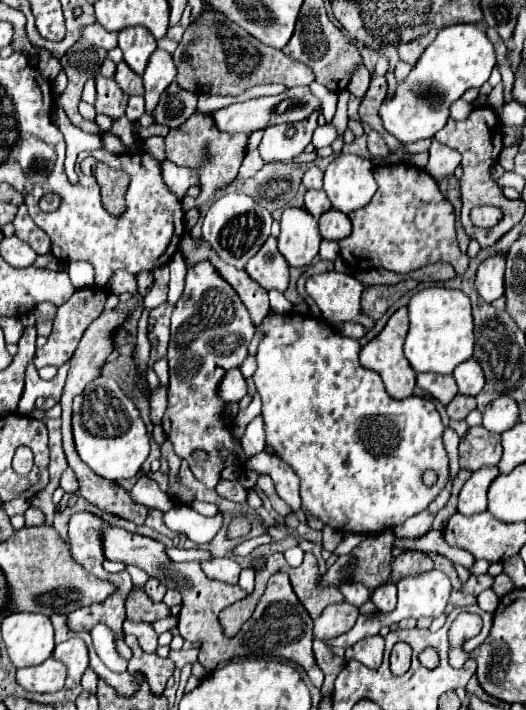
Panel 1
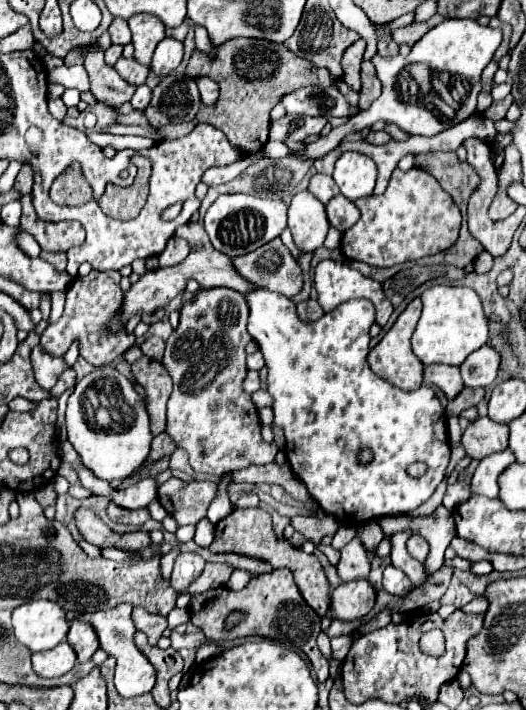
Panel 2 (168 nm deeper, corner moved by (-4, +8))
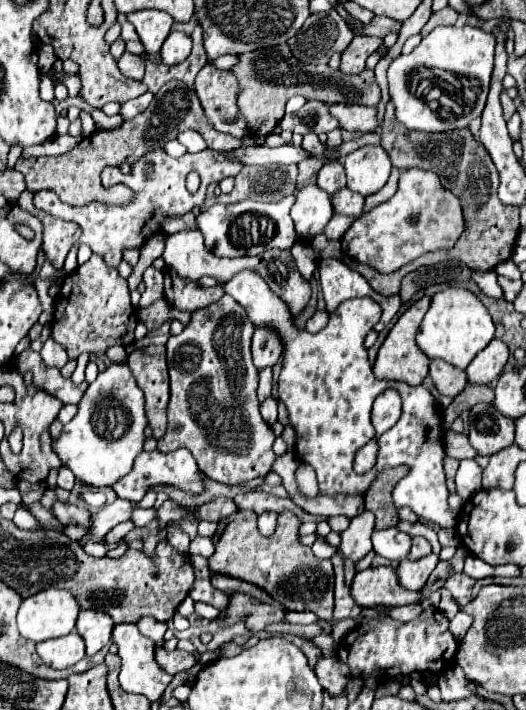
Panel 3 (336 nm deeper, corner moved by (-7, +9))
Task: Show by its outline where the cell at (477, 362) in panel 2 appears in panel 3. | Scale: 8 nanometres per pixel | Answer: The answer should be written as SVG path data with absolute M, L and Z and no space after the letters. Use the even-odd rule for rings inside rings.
M492 340L466 368L468 380L474 384L490 384L496 380L508 360L508 346L502 340Z

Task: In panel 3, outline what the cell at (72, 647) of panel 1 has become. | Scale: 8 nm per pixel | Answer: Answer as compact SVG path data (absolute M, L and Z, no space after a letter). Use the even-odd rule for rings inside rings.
M82 610L76 622L76 630L86 642L86 656L94 656L102 646L110 642L114 620L110 620L110 616L102 612Z

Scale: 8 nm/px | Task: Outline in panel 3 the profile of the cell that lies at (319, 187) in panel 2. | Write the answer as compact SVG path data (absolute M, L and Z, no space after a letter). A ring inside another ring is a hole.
M336 160L326 162L318 172L318 186L322 190L326 190L328 194L334 194L340 188L344 188L346 186L346 174L344 174L342 162L336 162Z

